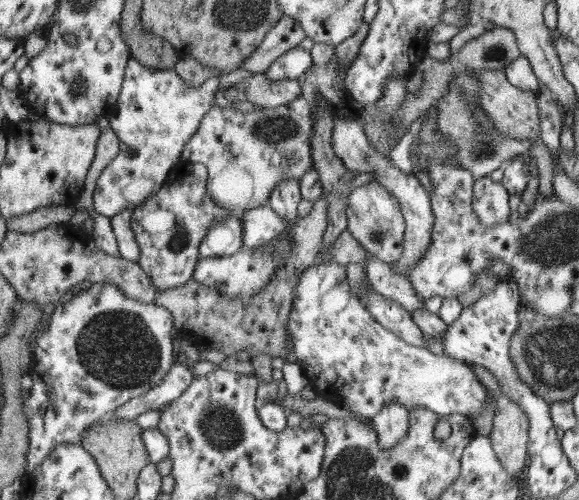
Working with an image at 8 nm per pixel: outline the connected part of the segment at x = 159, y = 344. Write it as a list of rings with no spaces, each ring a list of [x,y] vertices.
[[[98,283],[97,285],[87,285],[81,290],[77,296],[69,295],[64,300],[60,300],[52,307],[52,314],[50,315],[51,321],[47,325],[47,331],[41,334],[37,339],[36,348],[34,351],[34,360],[30,364],[29,374],[34,378],[39,376],[43,380],[43,384],[47,387],[47,394],[45,396],[37,396],[35,387],[30,391],[29,398],[23,400],[23,411],[29,419],[29,450],[26,455],[27,464],[25,464],[24,474],[29,474],[35,467],[41,465],[45,457],[53,452],[53,449],[61,443],[81,443],[85,429],[95,421],[103,420],[108,415],[123,406],[127,401],[132,398],[140,397],[142,394],[148,392],[153,387],[159,385],[165,376],[168,376],[171,364],[175,362],[173,356],[173,338],[171,338],[171,330],[173,330],[173,314],[163,307],[153,303],[139,302],[137,299],[129,298],[123,291],[118,290],[115,286],[108,283]]]

